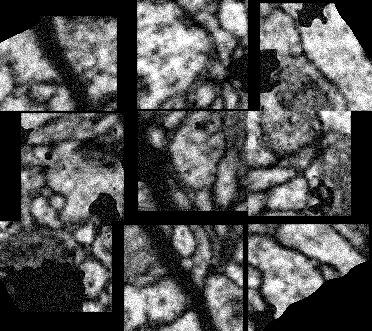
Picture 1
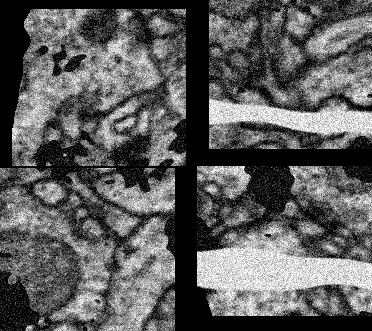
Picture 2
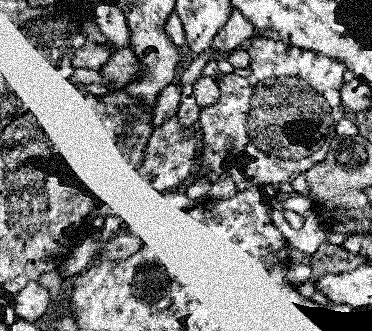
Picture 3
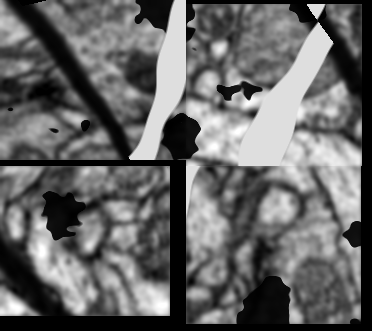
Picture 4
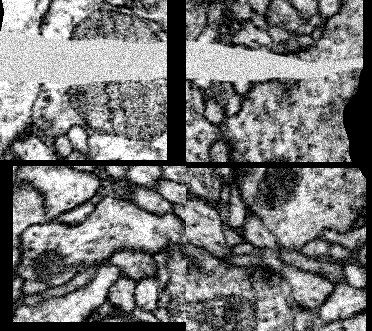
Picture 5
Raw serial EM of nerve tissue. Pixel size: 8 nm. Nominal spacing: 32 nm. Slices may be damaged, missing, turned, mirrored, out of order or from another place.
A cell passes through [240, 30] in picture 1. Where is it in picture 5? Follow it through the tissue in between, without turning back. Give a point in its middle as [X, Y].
[311, 289]

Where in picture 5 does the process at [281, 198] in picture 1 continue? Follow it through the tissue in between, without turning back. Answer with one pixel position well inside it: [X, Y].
[121, 294]

